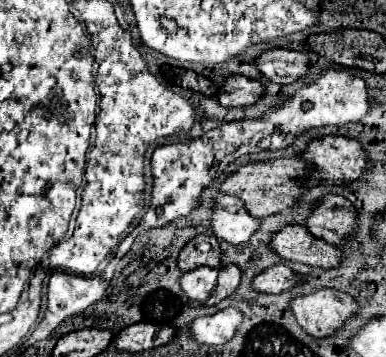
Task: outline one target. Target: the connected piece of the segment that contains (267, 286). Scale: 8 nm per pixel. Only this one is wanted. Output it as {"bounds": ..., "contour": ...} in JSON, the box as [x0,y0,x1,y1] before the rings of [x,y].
{"bounds":[253,264,303,294],"contour":[[[277,264],[277,266],[267,268],[265,272],[257,274],[253,278],[253,288],[257,288],[259,292],[265,292],[265,294],[283,294],[301,282],[303,282],[301,274],[293,272],[289,266]]]}

